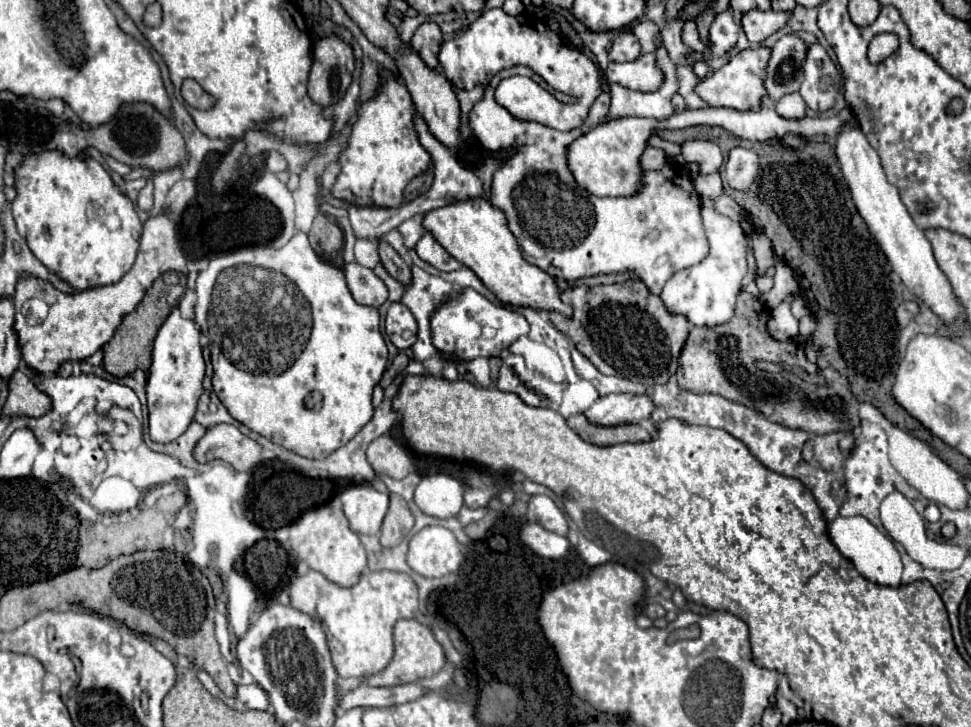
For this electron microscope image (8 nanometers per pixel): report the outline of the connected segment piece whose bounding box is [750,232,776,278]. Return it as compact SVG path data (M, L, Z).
M760 232L752 234L752 238L750 238L750 246L752 246L752 250L754 250L756 268L758 268L756 278L758 278L758 276L762 276L770 266L776 264L776 256L774 256L774 250L772 250L770 240L768 240L764 234L760 234Z

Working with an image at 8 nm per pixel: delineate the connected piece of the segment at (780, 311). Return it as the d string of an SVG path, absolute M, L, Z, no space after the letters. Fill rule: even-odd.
M797 290L786 298L780 305L771 310L771 316L767 323L768 332L779 341L796 340L799 336L799 323L792 312L790 304L792 301L801 296L800 290Z

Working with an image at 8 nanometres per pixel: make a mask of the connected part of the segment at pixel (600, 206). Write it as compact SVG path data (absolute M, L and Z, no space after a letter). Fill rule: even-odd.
M492 82L490 86L486 86L482 102L474 106L470 114L470 126L484 148L488 150L516 148L518 152L512 158L508 158L504 166L496 170L490 202L506 214L510 230L516 236L518 244L522 246L522 254L530 264L566 282L576 282L580 278L602 276L602 274L630 272L630 276L646 284L648 292L660 294L662 286L672 274L702 262L704 256L708 254L708 240L700 216L700 196L694 188L688 168L676 162L666 162L660 170L645 170L642 187L634 196L598 198L586 190L580 190L564 162L566 146L572 140L576 140L576 136L582 136L596 124L604 122L608 114L608 106L610 106L608 94L600 94L590 106L588 118L580 128L574 128L570 132L558 132L538 122L520 122L512 118L506 108L496 104L494 82ZM528 244L534 246L534 256L532 252L528 252Z

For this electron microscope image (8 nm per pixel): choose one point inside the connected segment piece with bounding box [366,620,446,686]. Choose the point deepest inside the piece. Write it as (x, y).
(417, 655)

